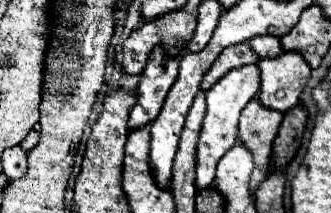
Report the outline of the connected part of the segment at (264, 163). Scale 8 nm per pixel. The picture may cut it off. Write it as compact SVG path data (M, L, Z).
M254 96L254 100L250 100L250 104L242 110L238 136L254 156L256 166L250 180L252 190L256 190L258 184L268 176L270 160L272 160L272 146L274 146L278 128L282 124L282 118L284 114L262 108L262 104L258 104L258 96Z

